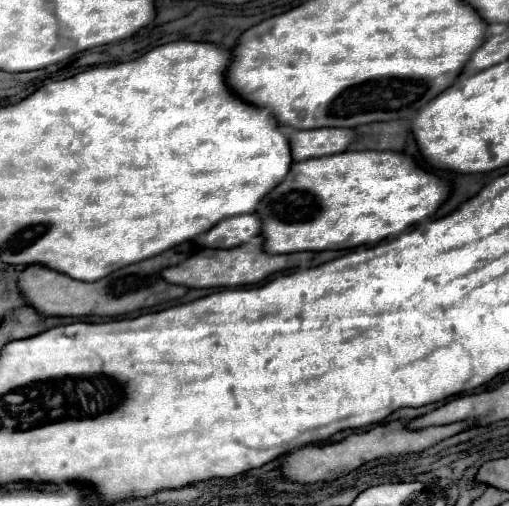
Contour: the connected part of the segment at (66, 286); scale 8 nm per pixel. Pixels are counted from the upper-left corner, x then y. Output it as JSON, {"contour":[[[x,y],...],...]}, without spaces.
{"contour":[[[181,243],[173,249],[167,249],[165,253],[159,253],[157,257],[151,257],[141,263],[113,271],[109,277],[103,277],[93,283],[71,279],[69,275],[57,273],[53,269],[41,267],[41,265],[31,265],[19,273],[17,287],[19,287],[19,293],[23,295],[23,299],[27,301],[27,305],[31,305],[39,315],[45,315],[45,317],[85,317],[85,315],[119,317],[119,315],[133,313],[137,309],[153,307],[157,303],[183,297],[187,293],[187,289],[169,285],[167,281],[161,279],[159,271],[185,261],[191,253],[193,253],[193,245]]]}

